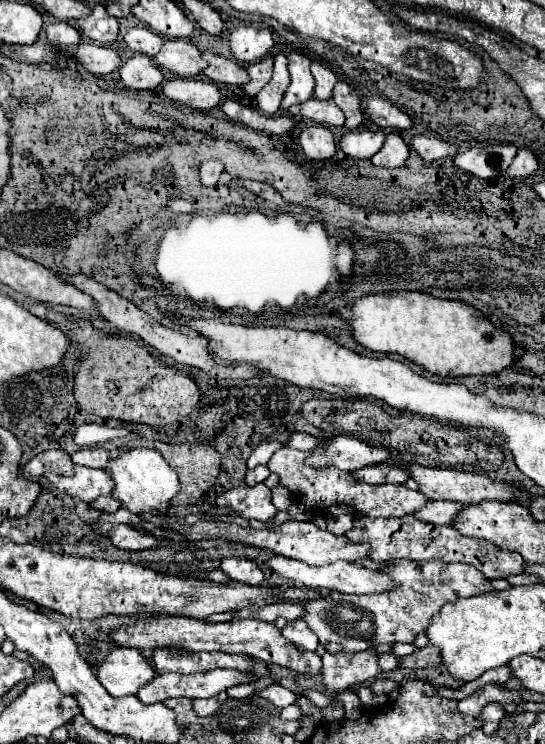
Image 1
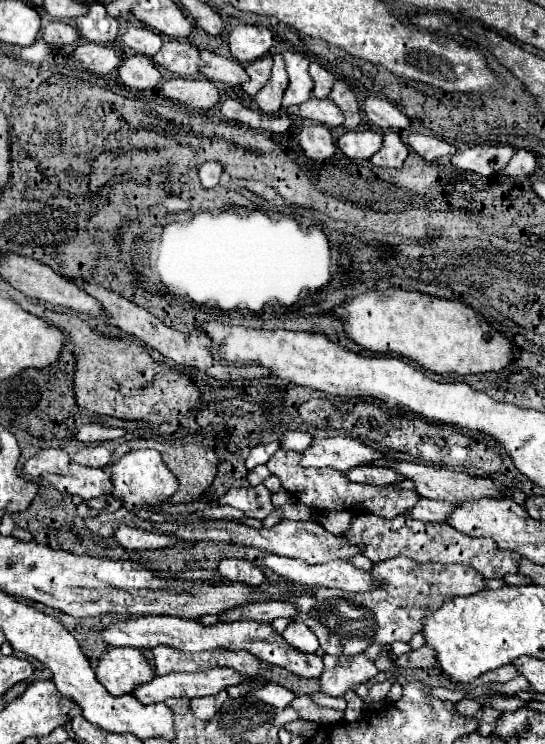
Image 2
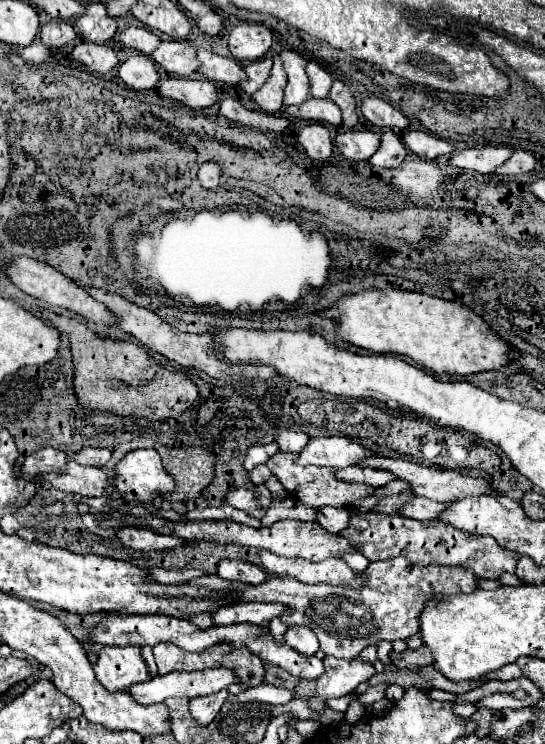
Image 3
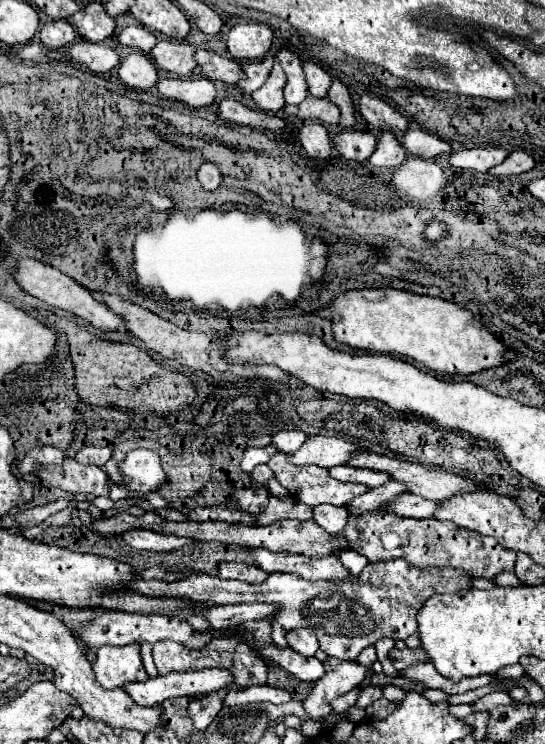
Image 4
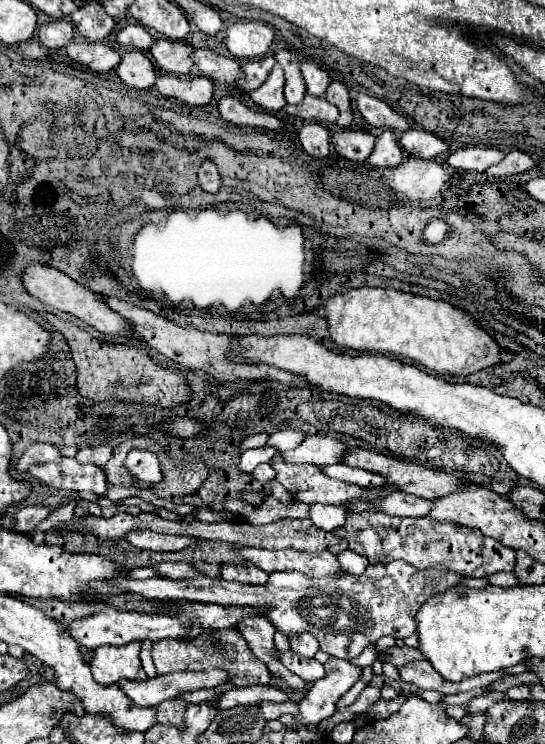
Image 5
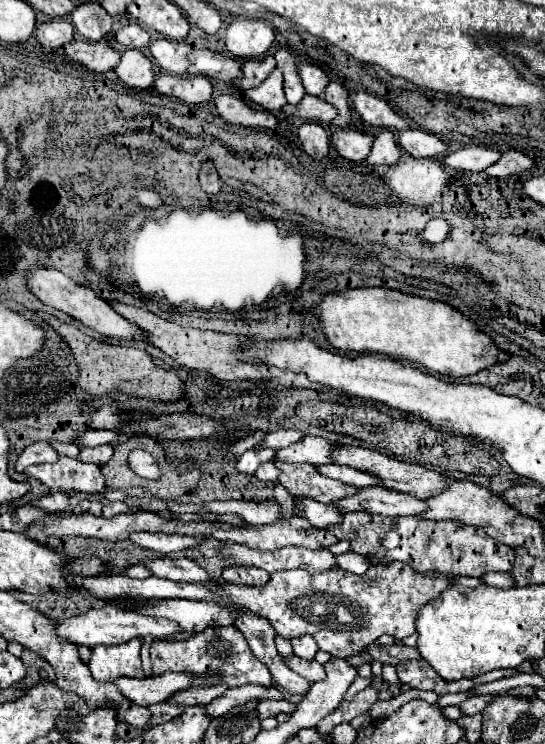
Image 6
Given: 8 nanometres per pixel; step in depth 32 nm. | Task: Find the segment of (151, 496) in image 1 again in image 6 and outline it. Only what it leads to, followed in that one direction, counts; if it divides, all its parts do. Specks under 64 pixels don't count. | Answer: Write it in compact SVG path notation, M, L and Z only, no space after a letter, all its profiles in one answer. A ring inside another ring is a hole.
M134 450L134 452L130 454L130 458L128 458L128 464L130 464L130 468L132 468L138 476L142 476L142 478L152 478L152 480L154 480L156 476L160 476L158 466L156 466L154 458L152 458L148 452Z

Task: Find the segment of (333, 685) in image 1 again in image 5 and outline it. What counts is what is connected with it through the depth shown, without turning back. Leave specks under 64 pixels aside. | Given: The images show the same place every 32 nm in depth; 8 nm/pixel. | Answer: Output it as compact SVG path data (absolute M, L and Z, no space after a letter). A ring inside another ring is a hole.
M330 658L324 668L326 678L314 682L304 700L298 704L300 712L296 714L296 720L300 726L318 724L320 720L332 716L332 712L336 712L336 702L360 678L360 668L340 658Z

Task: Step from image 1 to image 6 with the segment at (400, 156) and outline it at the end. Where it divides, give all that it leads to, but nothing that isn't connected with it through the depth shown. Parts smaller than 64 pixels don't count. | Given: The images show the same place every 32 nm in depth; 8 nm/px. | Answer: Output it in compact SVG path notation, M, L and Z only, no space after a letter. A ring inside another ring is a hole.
M382 130L380 134L376 134L374 142L372 142L372 152L366 158L368 164L380 166L380 164L396 164L400 158L400 148L396 144L396 138L390 130Z

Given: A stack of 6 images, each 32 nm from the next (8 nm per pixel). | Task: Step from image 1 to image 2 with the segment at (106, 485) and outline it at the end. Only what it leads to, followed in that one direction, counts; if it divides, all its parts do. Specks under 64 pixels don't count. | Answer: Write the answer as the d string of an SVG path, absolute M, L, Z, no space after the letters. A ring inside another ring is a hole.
M70 462L70 474L68 476L52 474L52 476L48 476L48 480L60 492L72 494L72 496L80 496L84 500L98 498L98 496L104 496L104 494L112 494L110 474L106 474L100 468L80 466L76 462Z

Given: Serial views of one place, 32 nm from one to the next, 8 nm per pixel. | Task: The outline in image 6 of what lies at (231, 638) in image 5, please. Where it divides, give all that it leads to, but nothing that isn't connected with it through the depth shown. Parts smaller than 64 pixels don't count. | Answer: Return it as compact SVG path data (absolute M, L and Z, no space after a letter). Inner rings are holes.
M210 626L204 632L180 642L154 640L150 646L150 660L152 676L160 675L162 672L184 672L194 678L208 678L216 674L220 678L220 684L228 688L244 684L272 686L272 674L260 660L256 660L256 656L248 648L248 642L236 626Z

